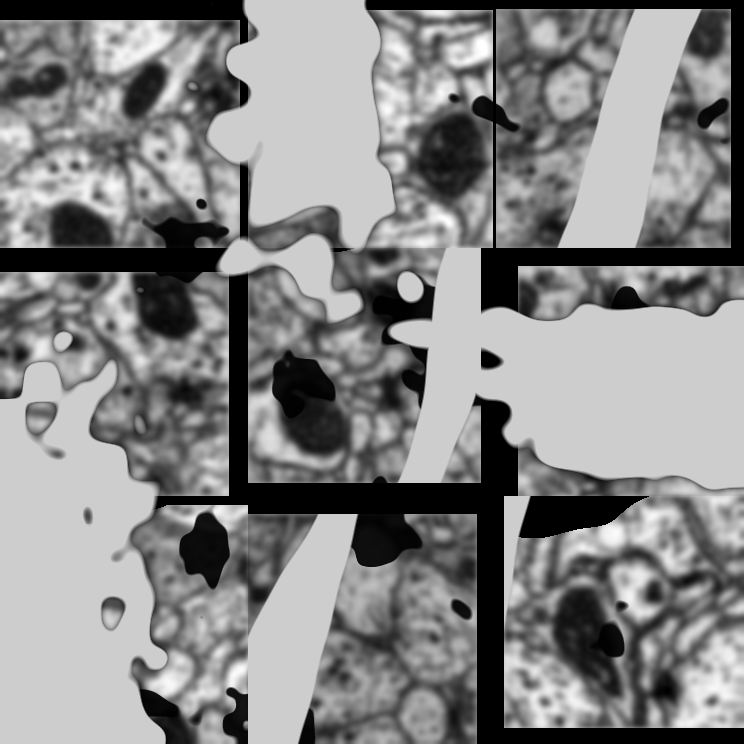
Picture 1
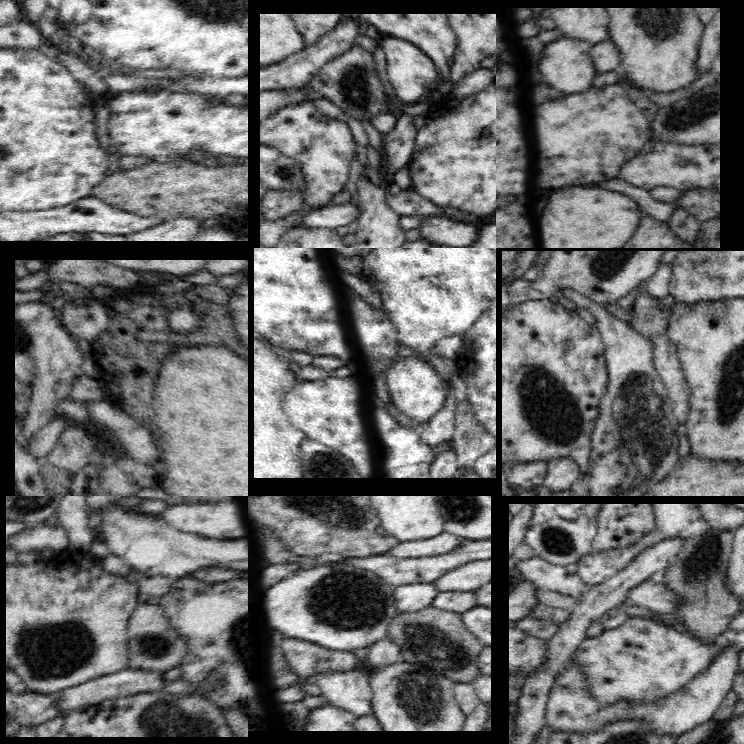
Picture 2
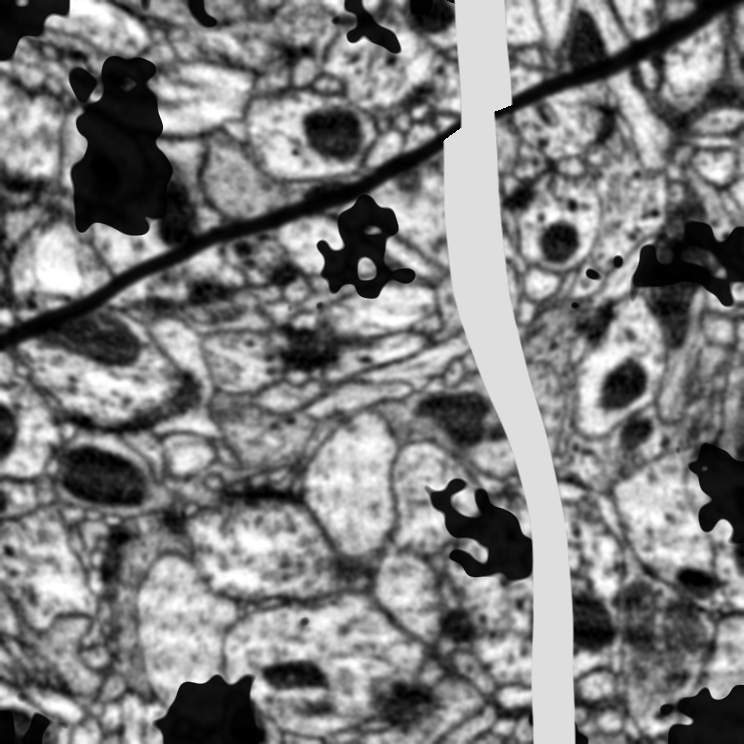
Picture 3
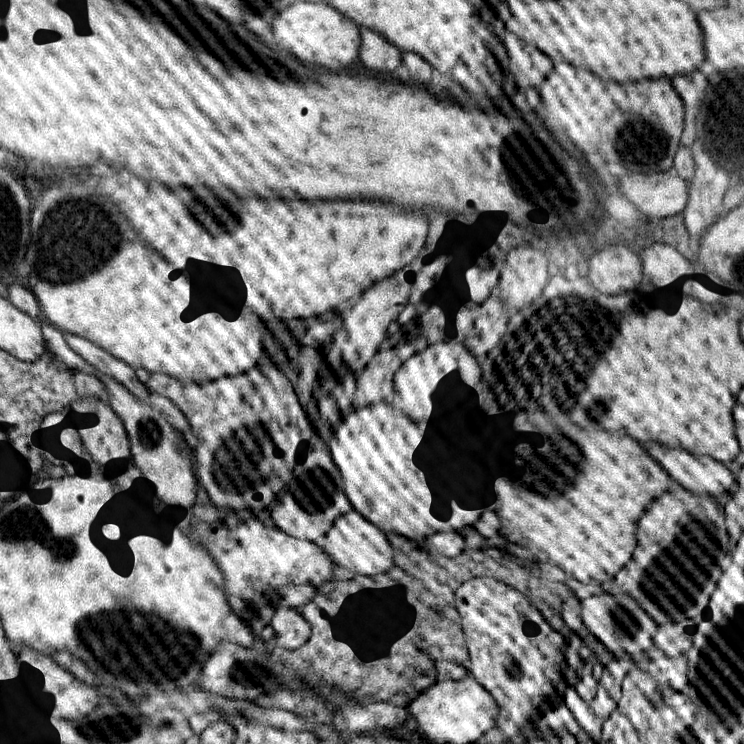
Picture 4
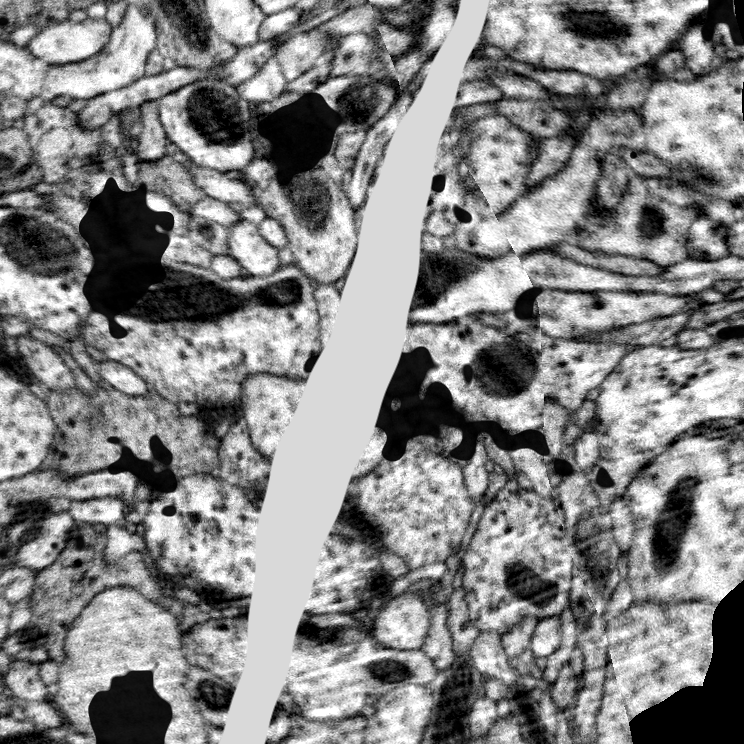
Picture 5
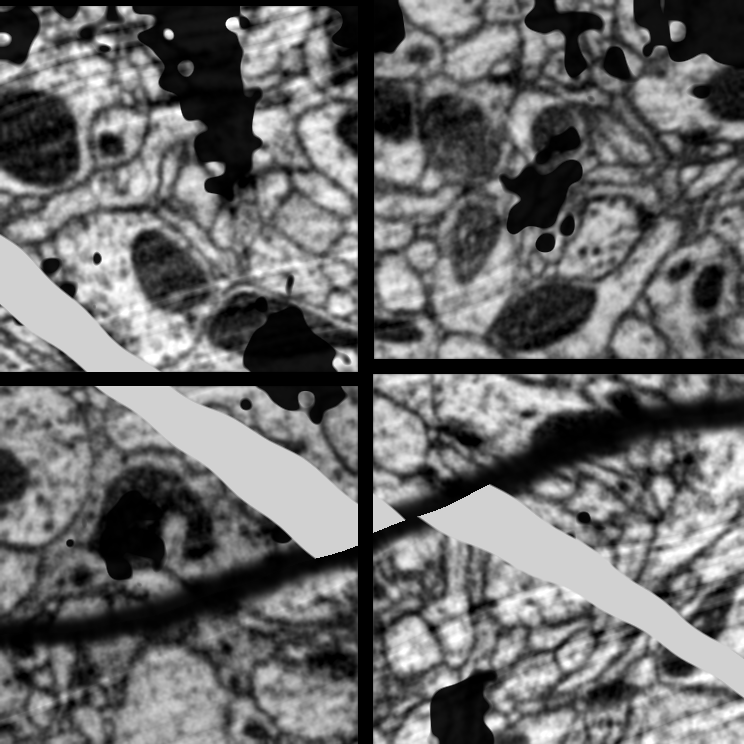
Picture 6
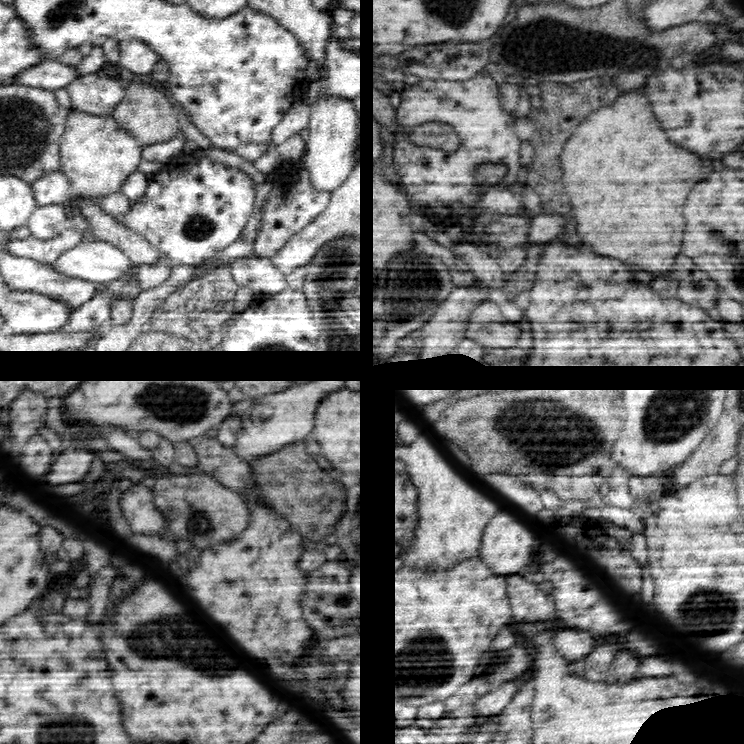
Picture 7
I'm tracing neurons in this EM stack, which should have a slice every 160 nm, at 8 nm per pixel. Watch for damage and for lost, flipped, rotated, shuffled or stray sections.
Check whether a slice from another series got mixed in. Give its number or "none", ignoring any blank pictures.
4

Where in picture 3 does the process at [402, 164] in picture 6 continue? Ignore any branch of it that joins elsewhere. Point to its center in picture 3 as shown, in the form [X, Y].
[302, 137]

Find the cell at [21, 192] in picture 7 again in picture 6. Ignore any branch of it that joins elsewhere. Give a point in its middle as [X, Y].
[400, 290]

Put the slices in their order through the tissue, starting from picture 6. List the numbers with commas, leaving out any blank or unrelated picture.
6, 5, 2, 1, 3, 7

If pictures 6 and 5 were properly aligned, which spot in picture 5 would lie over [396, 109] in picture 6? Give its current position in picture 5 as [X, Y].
[225, 120]

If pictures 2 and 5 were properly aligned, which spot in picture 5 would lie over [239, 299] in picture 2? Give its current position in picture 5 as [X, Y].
[146, 525]

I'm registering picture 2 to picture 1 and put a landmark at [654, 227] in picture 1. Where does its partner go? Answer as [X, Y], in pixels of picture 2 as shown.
[584, 158]

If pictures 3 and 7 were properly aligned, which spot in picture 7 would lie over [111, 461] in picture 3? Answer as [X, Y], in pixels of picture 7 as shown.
[567, 27]

